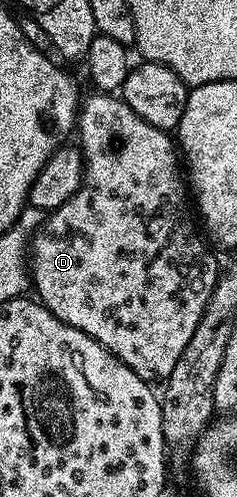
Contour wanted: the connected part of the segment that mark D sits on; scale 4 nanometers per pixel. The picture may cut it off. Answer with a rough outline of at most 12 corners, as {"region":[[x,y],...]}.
{"region":[[82,99],[83,182],[29,278],[166,380],[221,266],[176,139]]}

